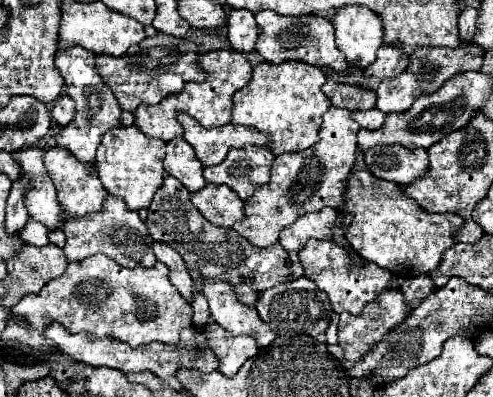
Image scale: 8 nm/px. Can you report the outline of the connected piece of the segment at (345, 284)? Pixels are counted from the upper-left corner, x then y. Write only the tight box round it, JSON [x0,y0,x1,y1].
[299,240,393,316]

